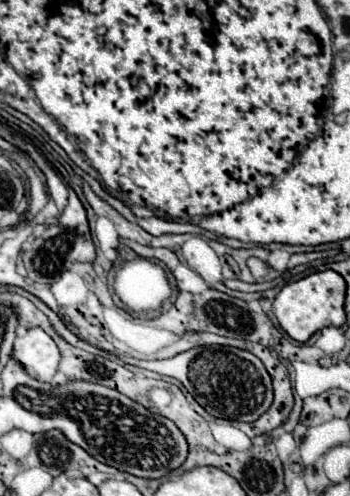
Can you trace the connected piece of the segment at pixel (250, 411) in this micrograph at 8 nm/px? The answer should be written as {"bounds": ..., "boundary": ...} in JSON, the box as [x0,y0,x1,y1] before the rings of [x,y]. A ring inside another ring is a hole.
{"bounds":[131,346,273,422],"boundary":[[[199,346],[167,360],[131,358],[131,364],[181,380],[181,384],[187,386],[191,396],[215,418],[255,422],[263,412],[269,410],[273,402],[271,378],[263,362],[247,350],[239,350],[231,346]]]}

